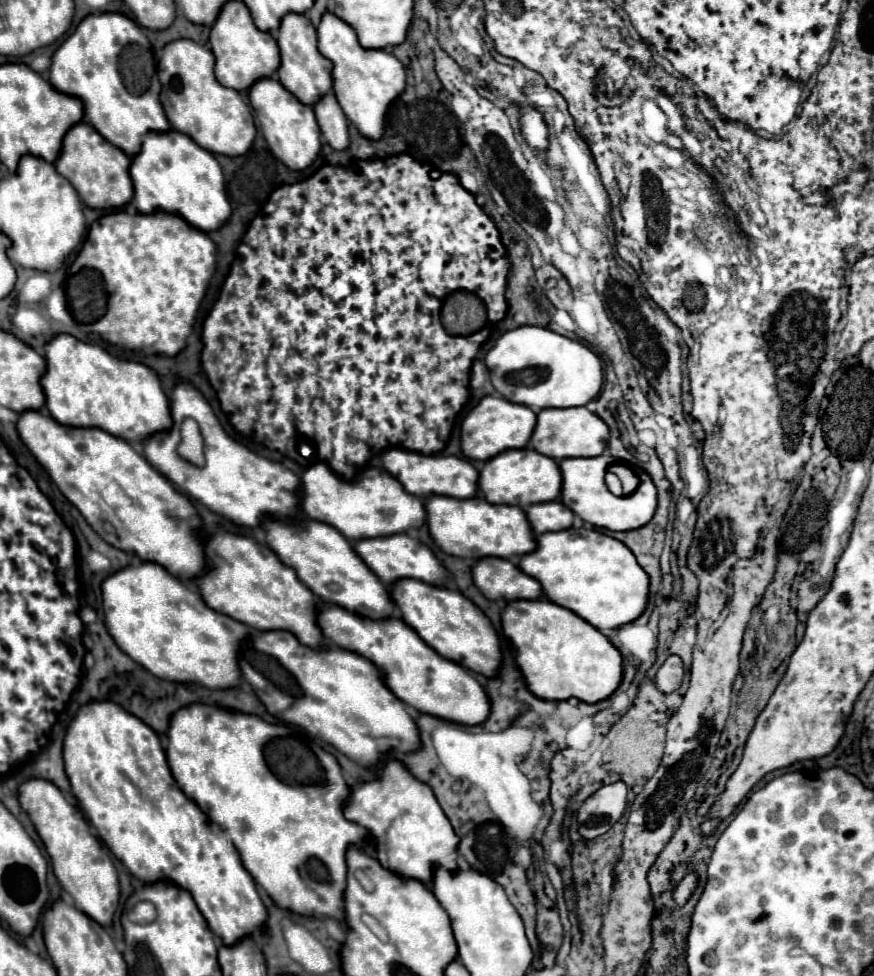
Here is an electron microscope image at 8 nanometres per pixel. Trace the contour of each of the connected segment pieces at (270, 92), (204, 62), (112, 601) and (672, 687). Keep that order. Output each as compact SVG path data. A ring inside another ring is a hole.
M267 77L267 79L257 79L251 89L249 89L249 101L255 111L255 117L259 119L263 137L271 149L271 153L281 159L289 169L301 171L307 165L313 163L317 157L321 143L319 143L319 125L315 121L313 107L307 107L295 99L277 79Z
M177 39L165 45L159 61L159 81L163 85L161 103L175 131L195 139L203 149L229 157L243 155L255 139L255 121L249 105L235 89L223 87L215 79L215 57L205 45L191 39Z
M159 563L127 565L101 583L103 615L109 635L119 649L159 679L199 683L227 689L239 683L237 649L249 627L229 615L209 609L197 587L171 575Z
M671 655L659 667L655 675L655 687L659 687L659 691L663 693L673 693L681 687L681 681L683 681L683 663L677 655Z

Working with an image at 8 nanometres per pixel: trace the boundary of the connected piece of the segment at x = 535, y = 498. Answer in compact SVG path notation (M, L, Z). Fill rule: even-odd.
M509 449L489 461L479 471L479 491L489 503L507 503L527 509L531 503L553 501L561 493L561 471L555 459L539 455L535 449Z

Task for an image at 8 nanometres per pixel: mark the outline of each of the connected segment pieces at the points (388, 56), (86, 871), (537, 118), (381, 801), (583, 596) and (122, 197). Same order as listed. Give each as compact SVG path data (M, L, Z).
M325 13L317 25L319 53L333 63L333 93L347 119L369 139L383 135L383 117L389 103L405 89L405 69L393 53L383 49L363 49L351 25L335 13Z
M27 779L19 787L19 803L29 815L35 831L39 833L45 851L51 857L53 873L59 879L61 887L73 897L75 907L95 919L99 925L109 927L113 913L119 903L119 881L115 865L105 853L99 839L91 833L85 817L79 817L75 805L71 805L65 795L51 781L45 779Z
M525 109L521 117L521 133L525 141L535 149L547 149L547 125L535 109Z
M389 759L383 765L383 779L351 787L347 799L343 799L343 813L349 821L369 831L369 847L375 851L377 861L397 875L429 883L433 863L457 869L455 849L459 839L449 819L441 811L431 787L415 779L397 759Z
M569 529L543 533L537 537L537 549L521 555L519 569L541 583L547 599L577 613L597 629L615 629L631 623L647 605L647 573L621 541L603 533L595 533L595 537L583 537Z
M81 121L63 137L61 155L55 161L55 169L77 189L79 197L85 205L93 209L119 209L133 197L131 177L127 167L131 165L131 157L119 151L119 147L107 143L89 123Z

